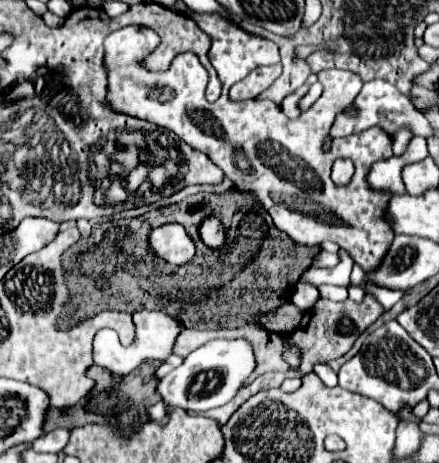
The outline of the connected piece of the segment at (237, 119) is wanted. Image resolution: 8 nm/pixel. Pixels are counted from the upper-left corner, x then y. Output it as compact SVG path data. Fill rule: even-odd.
M126 26L122 30L112 32L104 40L104 46L112 46L112 72L108 72L108 94L106 94L106 106L112 112L122 112L134 118L148 120L160 128L172 130L180 140L204 152L224 172L224 176L234 182L234 188L238 192L248 192L256 198L256 202L272 216L276 228L286 232L294 244L316 246L324 240L332 240L340 248L348 250L354 262L360 264L366 272L372 270L376 262L380 262L380 258L384 256L384 250L388 250L394 238L392 230L388 230L388 224L384 222L384 206L388 204L390 194L368 190L366 174L376 160L384 160L392 156L392 136L380 126L372 126L360 134L334 138L330 150L324 150L324 140L328 138L328 132L336 114L342 112L346 106L350 106L350 102L356 98L356 94L362 88L362 82L356 74L339 69L318 72L318 82L323 85L322 96L308 110L304 110L296 120L288 120L278 105L271 100L234 101L230 100L228 94L222 94L216 102L208 102L205 99L205 92L201 92L206 88L199 88L199 86L207 86L209 75L194 52L178 54L172 60L166 74L146 72L143 67L144 57L158 46L158 35L153 30L140 28L140 26ZM336 158L350 158L354 162L354 176L346 186L338 186L330 180L330 168Z

